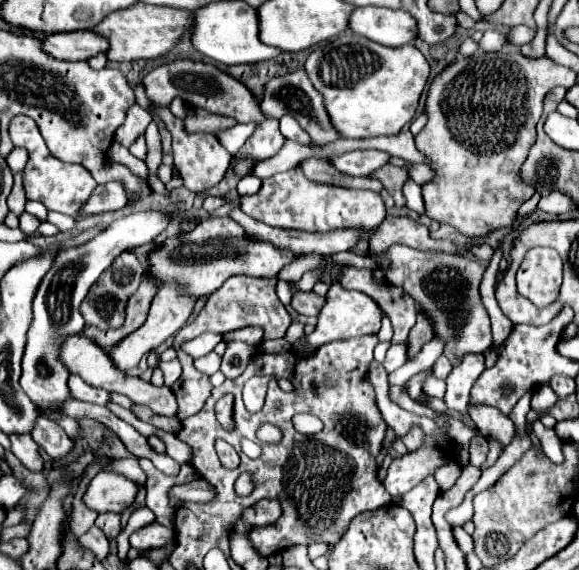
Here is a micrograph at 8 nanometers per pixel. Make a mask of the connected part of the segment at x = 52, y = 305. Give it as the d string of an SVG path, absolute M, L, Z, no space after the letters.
M149 209L149 211L129 213L113 221L113 225L107 231L91 239L87 245L59 253L59 261L51 267L51 271L43 277L39 285L39 293L35 295L35 305L33 305L33 323L27 333L27 347L25 347L25 355L21 363L23 367L21 387L33 403L45 409L45 417L57 421L71 439L75 440L78 437L81 425L75 419L69 419L61 415L59 411L55 411L55 403L69 399L69 389L67 389L69 373L63 361L59 359L59 353L61 353L63 343L69 337L77 335L85 325L79 305L87 297L89 289L95 285L99 275L113 263L117 255L121 255L123 251L131 247L153 241L165 227L167 227L167 219L165 219L165 213L161 211Z

